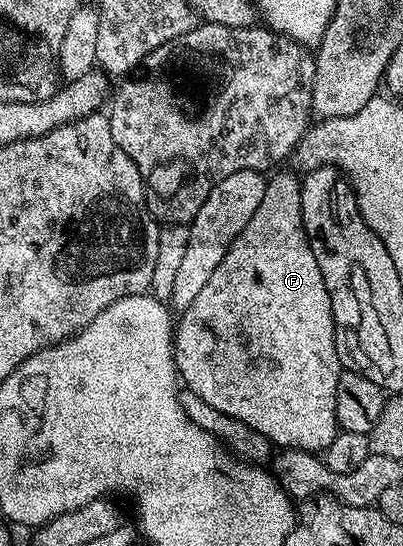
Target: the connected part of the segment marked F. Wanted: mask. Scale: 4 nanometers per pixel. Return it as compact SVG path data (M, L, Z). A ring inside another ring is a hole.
M283 171L270 176L257 213L253 213L221 265L213 269L213 277L205 281L201 293L193 297L193 303L174 324L175 369L182 386L197 393L205 405L245 421L245 425L271 440L276 448L323 453L337 434L335 394L341 352L335 338L331 298L303 228L302 189L298 174Z

